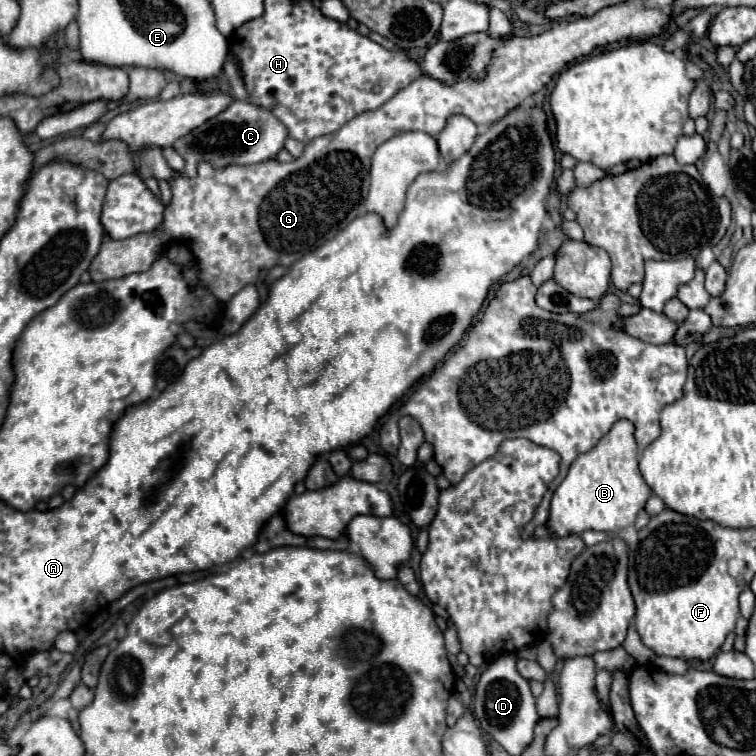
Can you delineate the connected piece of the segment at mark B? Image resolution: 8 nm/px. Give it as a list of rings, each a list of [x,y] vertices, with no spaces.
[[[620,419],[602,437],[602,441],[590,451],[578,457],[566,479],[560,483],[552,497],[550,507],[550,533],[566,537],[570,533],[582,533],[586,529],[616,533],[634,525],[636,515],[644,509],[652,489],[646,485],[638,471],[638,445],[634,439],[634,425],[628,419]]]

